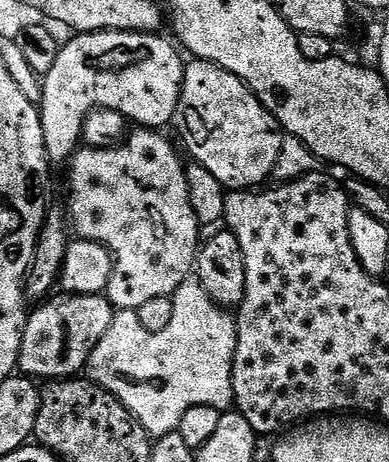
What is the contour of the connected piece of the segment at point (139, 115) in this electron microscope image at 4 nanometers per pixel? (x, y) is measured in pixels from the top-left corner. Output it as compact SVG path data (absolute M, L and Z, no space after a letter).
M84 32L71 35L71 40L59 47L56 62L42 81L40 105L46 158L51 165L65 165L74 155L80 146L86 116L98 108L116 110L128 122L151 130L165 129L165 124L173 121L184 78L184 60L178 57L179 49L173 43L160 37L149 32Z

